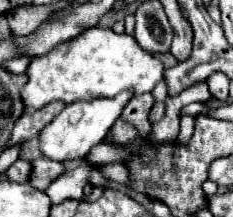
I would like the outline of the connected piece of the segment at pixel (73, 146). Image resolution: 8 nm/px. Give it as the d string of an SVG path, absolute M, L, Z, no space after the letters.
M121 92L115 98L99 98L99 100L93 100L93 102L67 104L65 110L41 130L41 134L39 134L41 154L45 158L57 160L57 162L85 158L89 154L89 150L107 136L109 128L115 124L115 120L119 118L123 106L129 100L131 100L131 92Z

